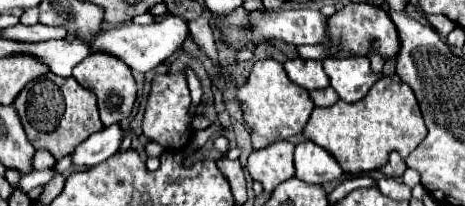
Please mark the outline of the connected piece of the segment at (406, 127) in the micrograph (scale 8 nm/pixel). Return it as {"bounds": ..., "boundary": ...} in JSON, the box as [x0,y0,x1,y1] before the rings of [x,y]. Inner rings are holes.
{"bounds":[302,75,426,173],"boundary":[[[392,75],[382,77],[370,93],[354,105],[338,101],[326,109],[316,107],[302,135],[322,149],[328,149],[344,173],[366,173],[382,167],[392,151],[408,157],[410,151],[426,137],[426,125],[412,89]]]}

